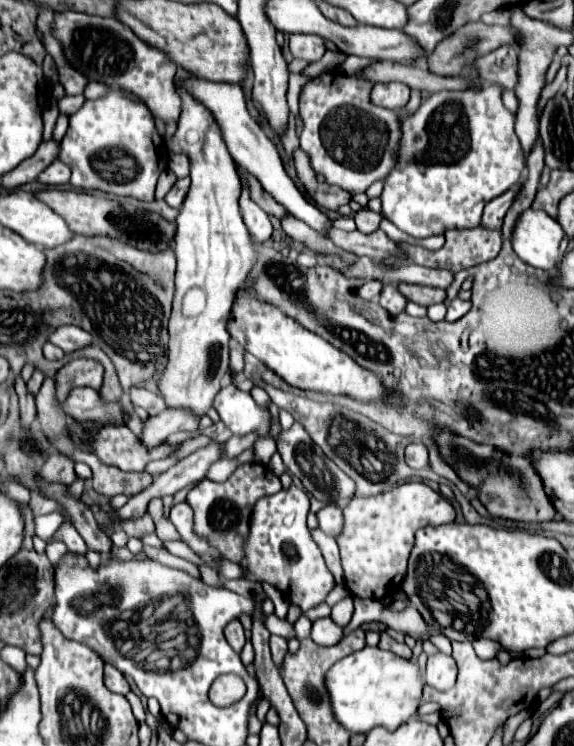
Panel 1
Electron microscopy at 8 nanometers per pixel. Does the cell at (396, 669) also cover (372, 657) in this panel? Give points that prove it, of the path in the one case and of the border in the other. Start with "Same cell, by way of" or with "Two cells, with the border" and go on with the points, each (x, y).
Same cell, by way of (379, 674)

